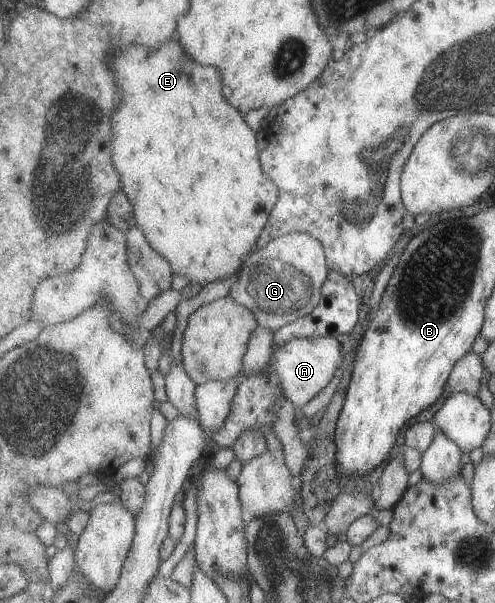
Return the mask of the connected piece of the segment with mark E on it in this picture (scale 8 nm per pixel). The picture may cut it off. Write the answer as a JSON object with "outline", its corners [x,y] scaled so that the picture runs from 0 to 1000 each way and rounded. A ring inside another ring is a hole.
{"outline":[[[343,70],[343,73],[327,76],[319,86],[307,86],[287,75],[263,75],[259,80],[248,78],[232,85],[220,98],[230,100],[226,106],[232,121],[238,123],[242,143],[255,149],[255,166],[259,166],[259,172],[246,172],[246,179],[230,187],[230,196],[224,199],[232,219],[230,272],[244,287],[246,317],[263,328],[281,378],[293,386],[307,411],[343,431],[352,454],[384,461],[388,469],[398,468],[412,474],[477,454],[481,448],[489,448],[497,425],[507,423],[513,408],[521,405],[537,371],[543,370],[545,355],[562,337],[566,322],[562,308],[543,290],[535,289],[529,277],[519,219],[497,202],[497,189],[481,179],[473,179],[473,174],[465,172],[453,159],[446,114],[432,108],[404,106],[390,95],[384,96],[364,70],[356,70],[356,73]]]}

